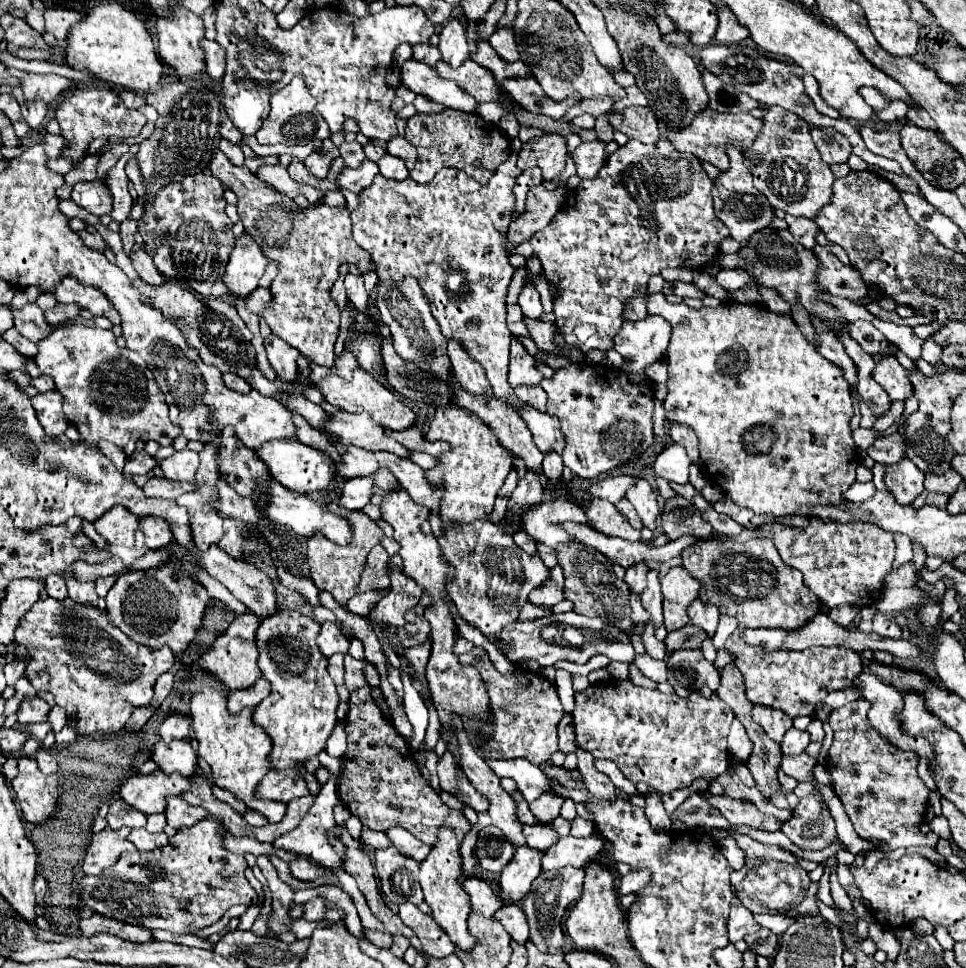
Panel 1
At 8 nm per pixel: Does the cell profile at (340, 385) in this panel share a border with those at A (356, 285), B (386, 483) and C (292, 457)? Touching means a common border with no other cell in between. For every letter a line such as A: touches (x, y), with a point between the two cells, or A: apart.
A: apart
B: apart
C: apart

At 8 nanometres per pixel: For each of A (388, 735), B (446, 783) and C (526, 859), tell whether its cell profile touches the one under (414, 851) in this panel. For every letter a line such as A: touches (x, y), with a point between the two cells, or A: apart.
A: touches (409, 833)
B: apart
C: apart

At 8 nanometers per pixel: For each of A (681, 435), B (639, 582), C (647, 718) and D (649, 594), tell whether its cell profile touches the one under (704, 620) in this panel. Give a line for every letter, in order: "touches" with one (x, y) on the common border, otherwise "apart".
A: apart
B: apart
C: apart
D: apart

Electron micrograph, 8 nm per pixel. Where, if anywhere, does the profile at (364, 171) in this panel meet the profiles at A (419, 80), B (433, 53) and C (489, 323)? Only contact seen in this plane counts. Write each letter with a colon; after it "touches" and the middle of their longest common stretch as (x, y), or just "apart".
A: apart
B: apart
C: touches (370, 183)

